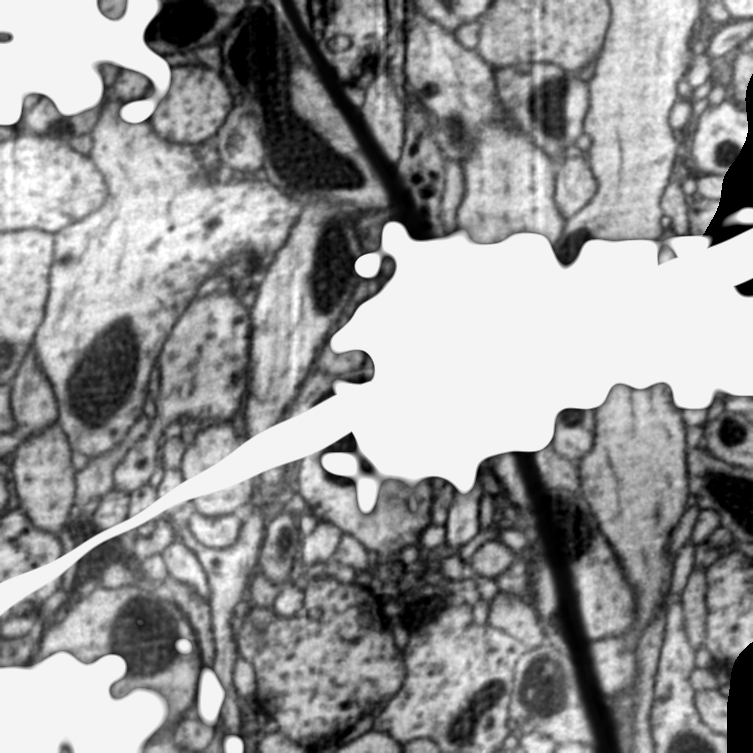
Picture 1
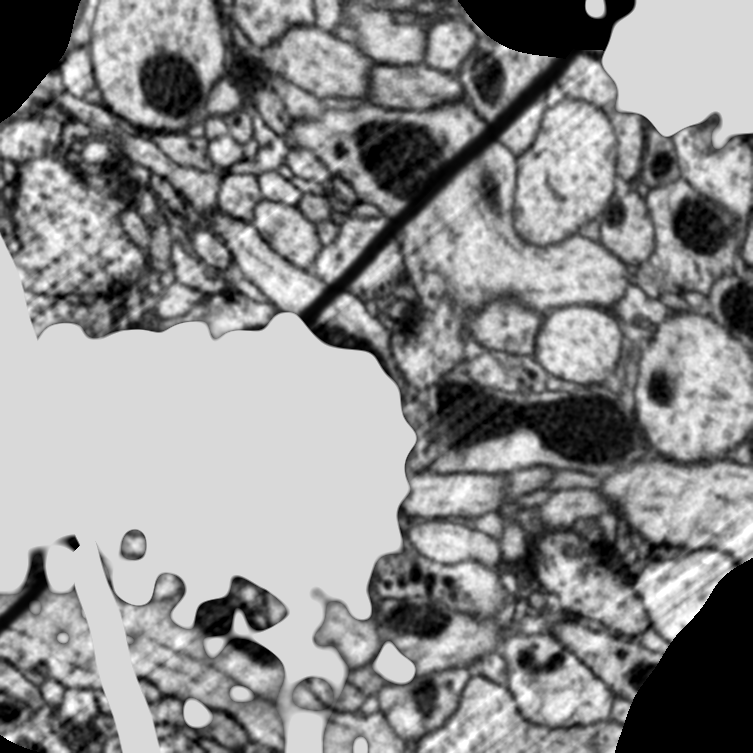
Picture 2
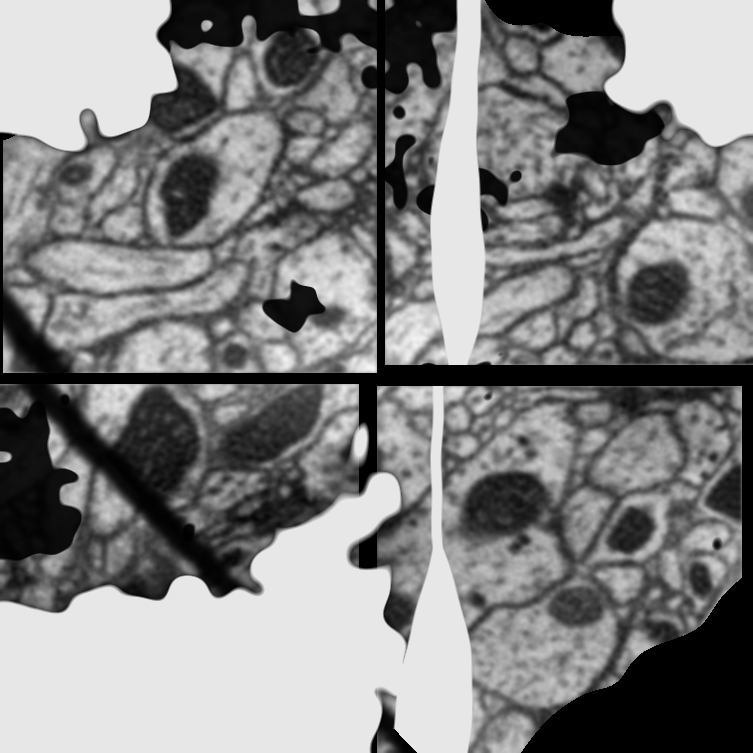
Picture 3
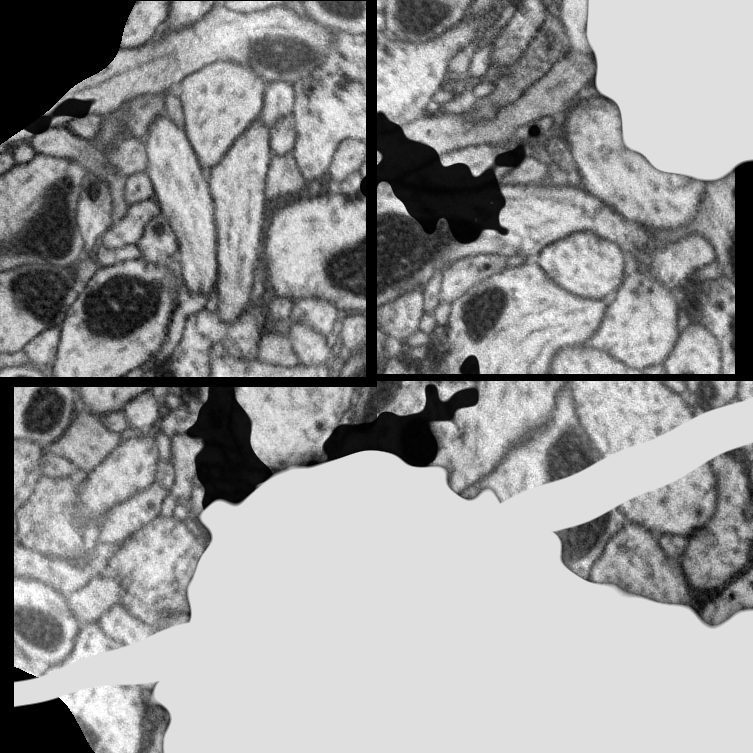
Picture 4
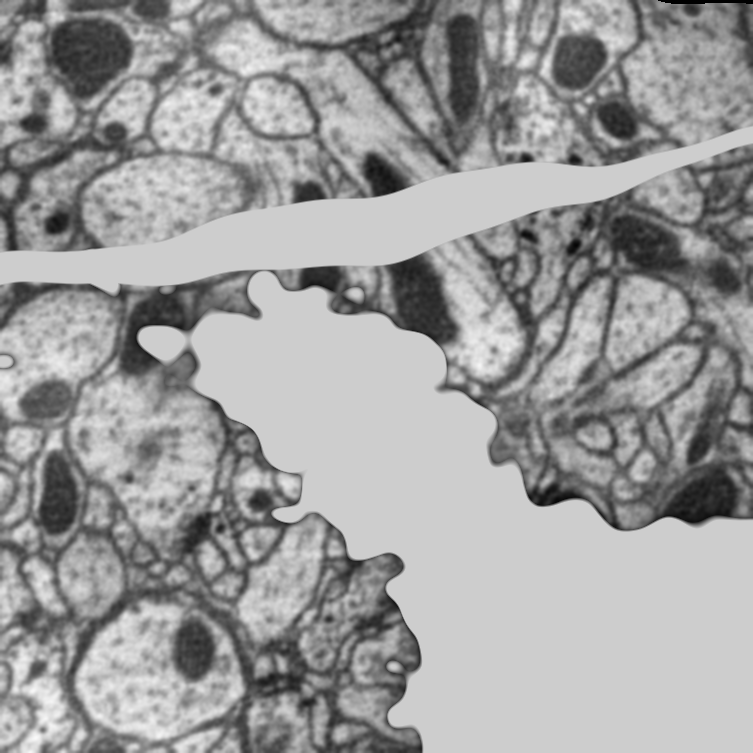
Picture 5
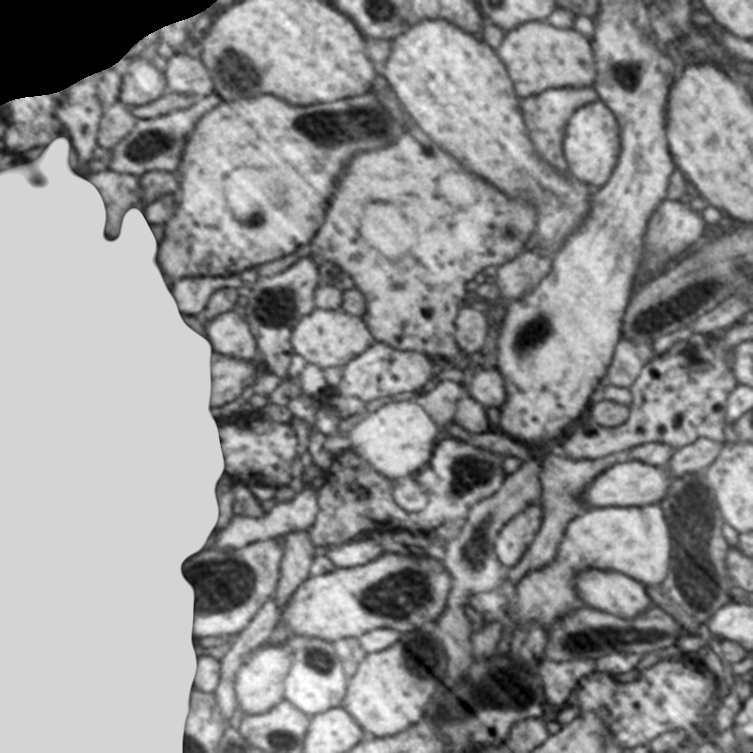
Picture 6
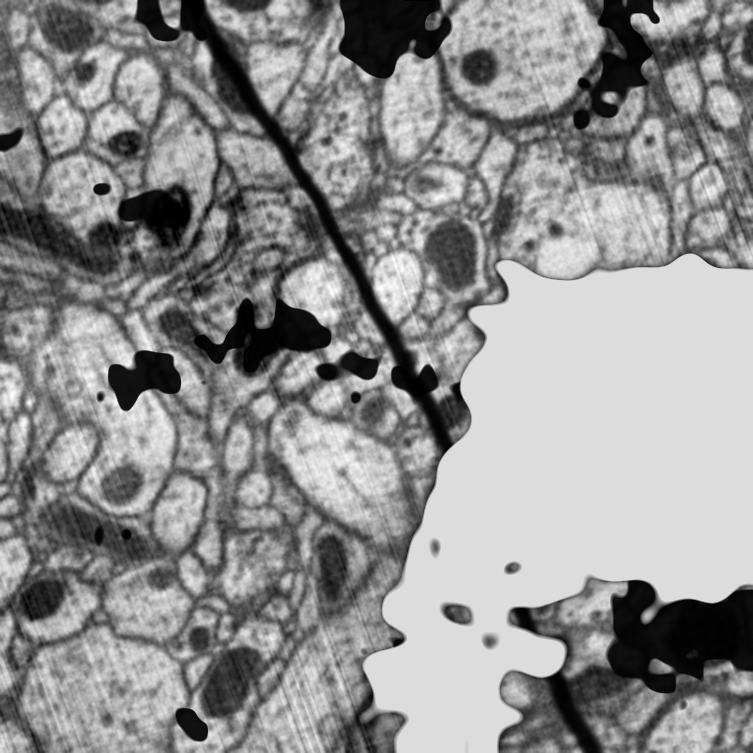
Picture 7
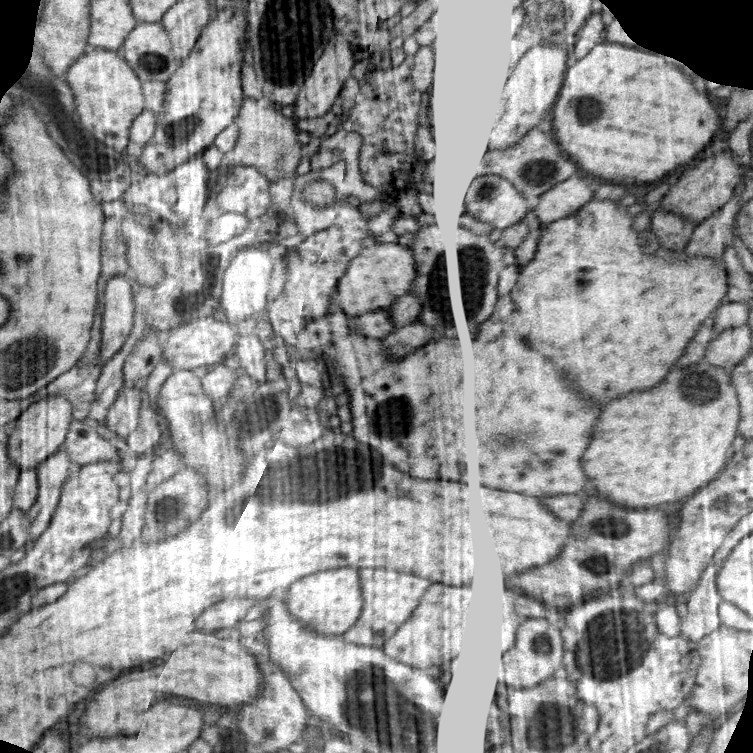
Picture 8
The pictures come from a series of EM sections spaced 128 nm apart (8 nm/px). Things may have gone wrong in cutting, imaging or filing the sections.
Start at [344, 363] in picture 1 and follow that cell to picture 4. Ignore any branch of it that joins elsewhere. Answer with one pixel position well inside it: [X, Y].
[311, 349]

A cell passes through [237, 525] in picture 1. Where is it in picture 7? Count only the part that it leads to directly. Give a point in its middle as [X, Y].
[432, 185]

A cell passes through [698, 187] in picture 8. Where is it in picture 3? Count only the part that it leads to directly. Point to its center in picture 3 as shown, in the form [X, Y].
[645, 452]

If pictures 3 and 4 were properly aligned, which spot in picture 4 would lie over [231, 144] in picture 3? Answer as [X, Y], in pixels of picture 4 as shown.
[93, 336]

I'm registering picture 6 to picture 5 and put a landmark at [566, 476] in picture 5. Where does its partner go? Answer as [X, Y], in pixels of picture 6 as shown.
[460, 548]

